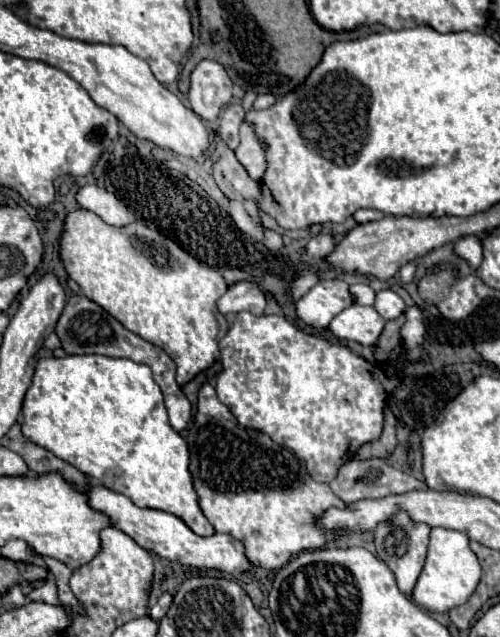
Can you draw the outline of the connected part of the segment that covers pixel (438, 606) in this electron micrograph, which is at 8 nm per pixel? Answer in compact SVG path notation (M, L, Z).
M433 529L425 567L413 587L413 601L429 613L447 613L465 603L481 579L481 565L469 547L469 537L453 529Z

